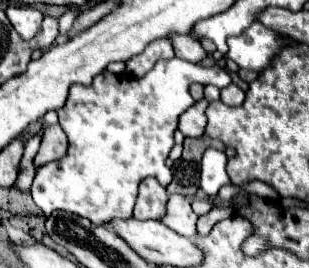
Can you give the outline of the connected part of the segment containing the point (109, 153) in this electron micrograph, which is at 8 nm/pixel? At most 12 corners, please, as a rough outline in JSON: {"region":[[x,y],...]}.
{"region":[[174,57],[143,78],[73,86],[67,154],[37,170],[43,214],[133,214],[165,166],[193,82],[219,68]]}

